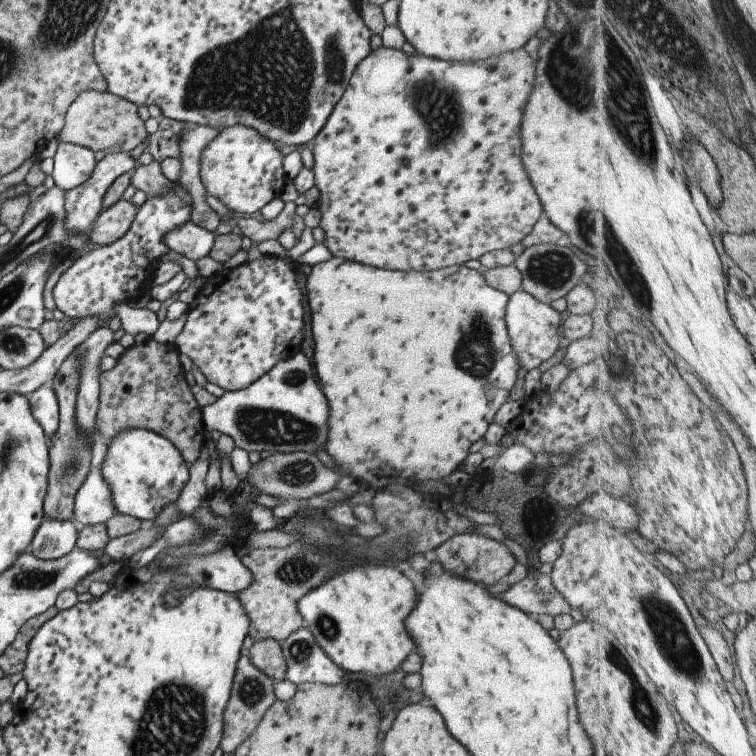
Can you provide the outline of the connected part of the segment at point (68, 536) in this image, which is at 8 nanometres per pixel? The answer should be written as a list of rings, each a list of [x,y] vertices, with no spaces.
[[[73,519],[72,520],[43,520],[31,542],[31,554],[41,560],[51,560],[65,556],[73,547],[75,547],[75,538],[80,528]]]

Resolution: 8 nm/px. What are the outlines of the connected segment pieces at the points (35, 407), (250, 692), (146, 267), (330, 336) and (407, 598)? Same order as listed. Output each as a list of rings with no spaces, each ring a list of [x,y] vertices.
[[[48,384],[39,387],[31,394],[27,404],[30,406],[31,416],[41,427],[46,440],[51,440],[58,427],[58,404],[51,387]]]
[[[247,655],[241,656],[236,662],[236,669],[232,680],[229,700],[226,704],[226,709],[222,716],[222,733],[219,742],[219,747],[222,752],[228,755],[235,752],[235,749],[245,738],[249,738],[249,734],[255,730],[262,716],[269,710],[269,706],[275,702],[275,694],[273,686],[275,682],[266,674],[263,674],[249,660]]]
[[[178,178],[169,181],[167,192],[157,194],[153,198],[146,197],[144,202],[137,207],[129,230],[119,240],[115,240],[109,246],[92,246],[79,255],[79,258],[59,275],[51,290],[55,308],[62,312],[67,320],[79,322],[83,318],[97,316],[97,320],[99,322],[103,320],[103,325],[106,326],[107,321],[115,316],[115,304],[125,304],[126,301],[136,300],[150,290],[151,276],[153,276],[156,264],[159,263],[159,258],[171,251],[167,250],[167,246],[163,244],[163,236],[167,236],[167,232],[171,232],[173,228],[177,228],[189,220],[189,206],[191,206],[191,196],[179,184]]]
[[[331,257],[311,266],[306,276],[305,290],[311,317],[310,330],[315,342],[312,347],[315,376],[329,402],[327,426],[331,444],[327,444],[325,450],[339,466],[345,466],[341,468],[345,474],[355,474],[355,482],[363,482],[363,486],[383,491],[383,488],[393,483],[407,486],[407,482],[423,482],[423,478],[441,479],[441,476],[446,476],[462,466],[469,446],[483,436],[499,406],[508,401],[509,390],[515,382],[515,372],[519,368],[505,326],[504,308],[509,295],[493,290],[483,280],[481,271],[482,269],[472,270],[459,265],[432,271],[385,272],[381,268],[369,268],[341,257]]]
[[[363,562],[349,566],[319,586],[311,588],[297,602],[306,629],[319,648],[344,672],[383,678],[401,668],[401,662],[416,649],[403,620],[413,608],[417,592],[413,584],[394,566]]]

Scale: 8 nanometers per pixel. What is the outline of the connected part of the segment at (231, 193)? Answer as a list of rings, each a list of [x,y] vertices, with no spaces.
[[[235,124],[215,128],[214,139],[200,153],[199,178],[205,192],[215,196],[230,212],[253,214],[277,198],[286,182],[282,156],[273,142],[255,130]]]

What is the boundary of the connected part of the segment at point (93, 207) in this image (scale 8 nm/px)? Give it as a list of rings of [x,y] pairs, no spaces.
[[[116,152],[115,154],[105,154],[101,160],[95,163],[89,178],[82,182],[79,186],[72,188],[65,192],[65,196],[63,196],[63,210],[65,210],[65,224],[63,224],[63,228],[65,228],[65,232],[67,232],[67,236],[69,238],[80,239],[76,238],[76,236],[81,236],[81,234],[86,234],[86,231],[89,229],[89,226],[92,222],[97,218],[97,215],[103,210],[101,206],[103,206],[103,195],[107,192],[107,188],[117,176],[123,174],[125,172],[132,172],[133,168],[135,168],[135,158],[131,158],[128,152]]]

